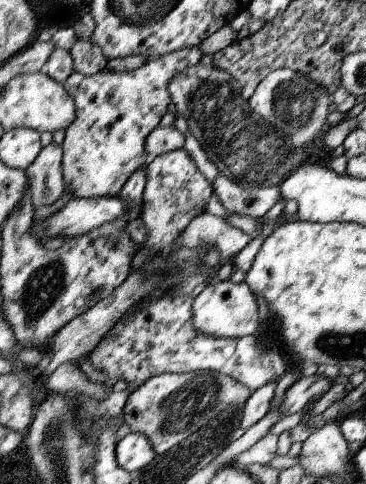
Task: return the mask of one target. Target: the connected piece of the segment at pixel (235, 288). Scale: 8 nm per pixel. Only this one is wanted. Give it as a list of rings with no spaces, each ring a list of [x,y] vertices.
[[[223,280],[216,284],[209,282],[205,289],[193,299],[191,305],[191,323],[199,333],[218,337],[219,339],[241,339],[249,337],[259,327],[257,301],[249,285],[244,281],[233,283]]]

